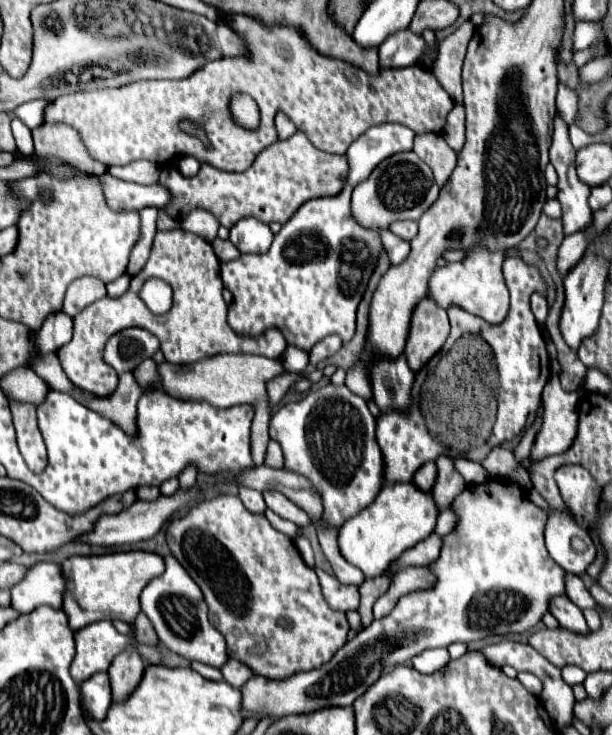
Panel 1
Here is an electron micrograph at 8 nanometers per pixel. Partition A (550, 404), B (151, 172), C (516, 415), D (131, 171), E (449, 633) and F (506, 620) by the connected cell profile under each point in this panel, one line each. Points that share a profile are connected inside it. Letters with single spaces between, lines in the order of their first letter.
A
B D
C
E F

